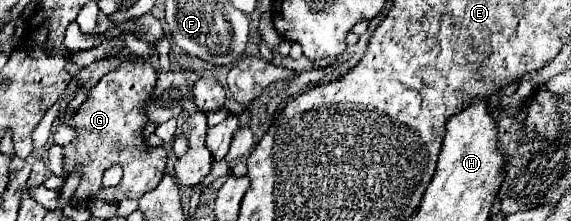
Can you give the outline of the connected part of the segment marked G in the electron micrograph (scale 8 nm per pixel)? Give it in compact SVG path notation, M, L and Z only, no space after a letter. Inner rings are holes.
M122 61L116 71L106 73L96 87L90 89L90 97L80 109L74 111L68 125L78 131L78 137L62 147L64 155L64 171L82 171L80 185L74 193L78 201L102 199L102 201L122 201L122 199L140 199L144 193L158 187L160 179L166 173L166 149L150 147L146 137L142 135L148 115L146 101L150 99L156 83L156 69L150 63L130 63ZM120 165L124 169L124 177L120 185L106 189L102 185L102 175L108 167Z

